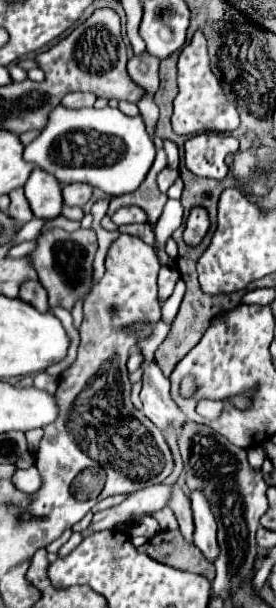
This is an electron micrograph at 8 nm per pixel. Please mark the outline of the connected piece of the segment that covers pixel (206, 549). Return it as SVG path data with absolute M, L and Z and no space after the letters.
M192 491L190 501L194 511L194 545L210 563L214 563L220 553L216 541L216 519L212 517L212 511L208 511L208 501L204 501L202 493Z

